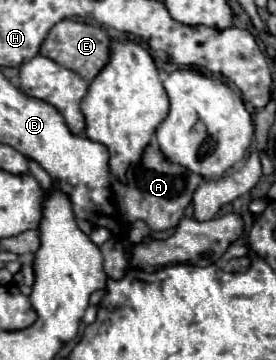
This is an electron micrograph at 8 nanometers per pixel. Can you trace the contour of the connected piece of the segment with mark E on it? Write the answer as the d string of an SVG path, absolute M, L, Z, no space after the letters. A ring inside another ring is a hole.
M62 20L48 32L46 40L42 42L40 54L48 56L54 62L58 62L60 66L80 74L86 82L92 82L96 78L96 74L110 60L110 44L112 44L112 40L110 40L110 36L108 36L108 32L104 28L82 24L82 22L74 22L74 20Z

